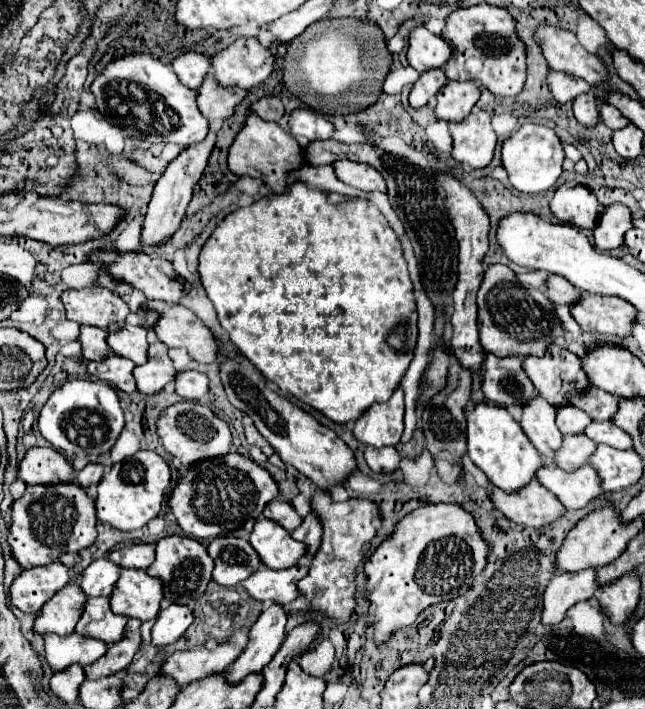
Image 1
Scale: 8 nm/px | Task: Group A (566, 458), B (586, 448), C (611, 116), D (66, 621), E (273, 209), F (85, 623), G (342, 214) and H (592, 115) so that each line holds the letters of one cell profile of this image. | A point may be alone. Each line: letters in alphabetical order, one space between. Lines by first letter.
A B
C
D
E G
F
H

